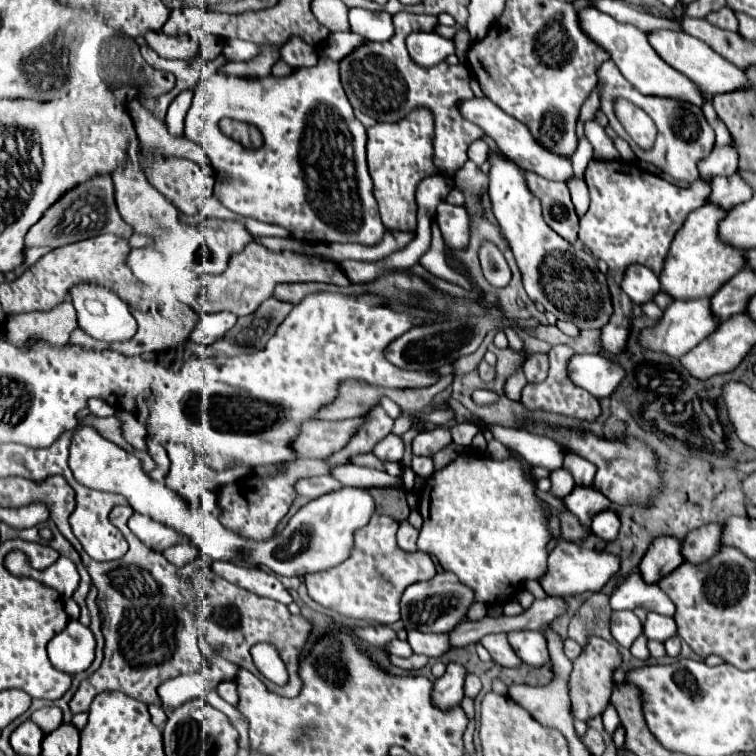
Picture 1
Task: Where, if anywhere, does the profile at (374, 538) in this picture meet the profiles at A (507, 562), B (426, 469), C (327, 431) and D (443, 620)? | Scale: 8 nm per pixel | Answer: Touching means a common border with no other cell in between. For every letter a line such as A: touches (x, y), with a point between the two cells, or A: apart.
A: touches (424, 550)
B: apart
C: apart
D: touches (408, 586)

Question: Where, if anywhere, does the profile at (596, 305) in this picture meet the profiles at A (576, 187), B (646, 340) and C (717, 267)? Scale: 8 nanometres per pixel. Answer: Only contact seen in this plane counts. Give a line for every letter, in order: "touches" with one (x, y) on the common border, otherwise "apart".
A: apart
B: apart
C: apart

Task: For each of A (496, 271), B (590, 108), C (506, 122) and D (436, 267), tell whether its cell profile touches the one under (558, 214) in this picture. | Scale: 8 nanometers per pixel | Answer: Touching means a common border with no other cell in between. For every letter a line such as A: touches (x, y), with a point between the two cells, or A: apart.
A: apart
B: apart
C: touches (545, 177)
D: apart

